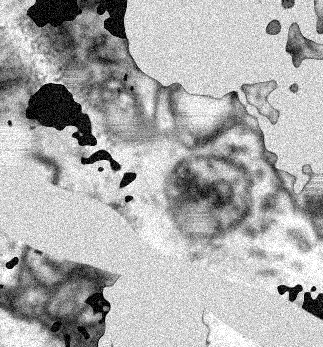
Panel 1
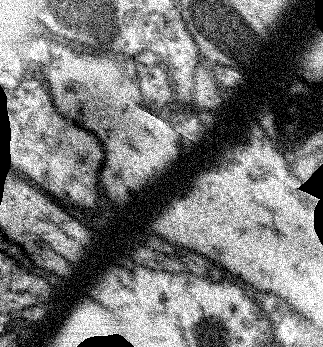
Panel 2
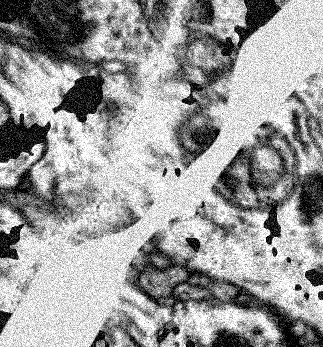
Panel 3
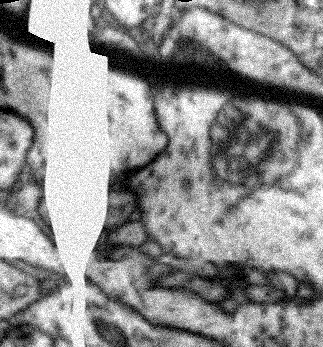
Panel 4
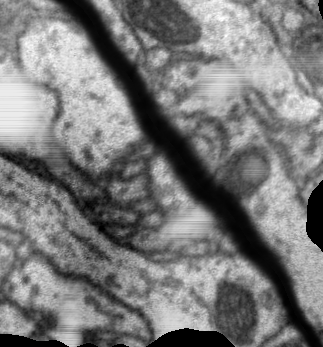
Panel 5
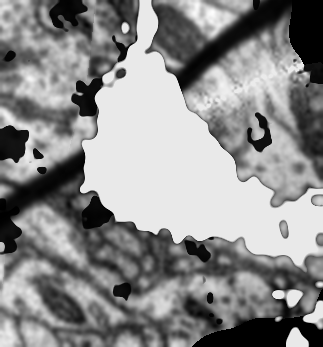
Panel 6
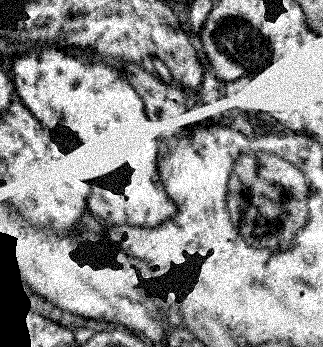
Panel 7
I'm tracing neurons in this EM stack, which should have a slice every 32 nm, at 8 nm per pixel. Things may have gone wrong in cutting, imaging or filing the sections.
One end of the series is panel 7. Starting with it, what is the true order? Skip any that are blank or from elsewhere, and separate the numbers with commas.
7, 6, 4, 1, 2, 3, 5

